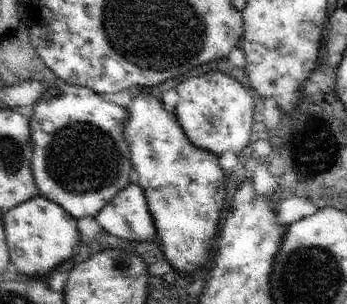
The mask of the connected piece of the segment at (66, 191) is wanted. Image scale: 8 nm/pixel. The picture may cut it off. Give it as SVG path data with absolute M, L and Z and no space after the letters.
M57 82L29 110L31 135L33 138L32 174L39 194L57 202L75 219L96 218L98 212L128 184L132 184L134 173L130 148L124 138L124 126L128 120L126 108L101 98L101 93L88 86Z

